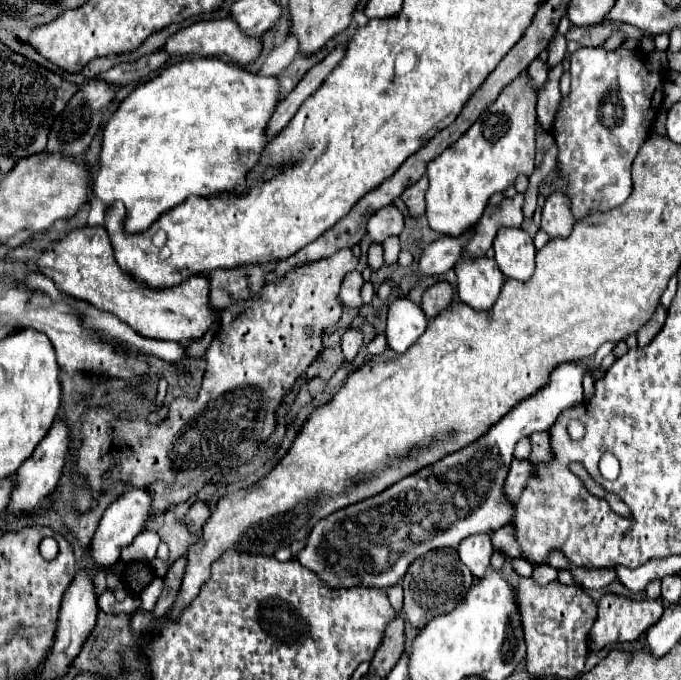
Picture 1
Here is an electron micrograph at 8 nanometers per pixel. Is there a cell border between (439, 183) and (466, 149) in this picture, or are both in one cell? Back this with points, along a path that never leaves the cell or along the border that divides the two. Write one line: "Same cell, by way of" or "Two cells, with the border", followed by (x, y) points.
Same cell, by way of (458, 167)

